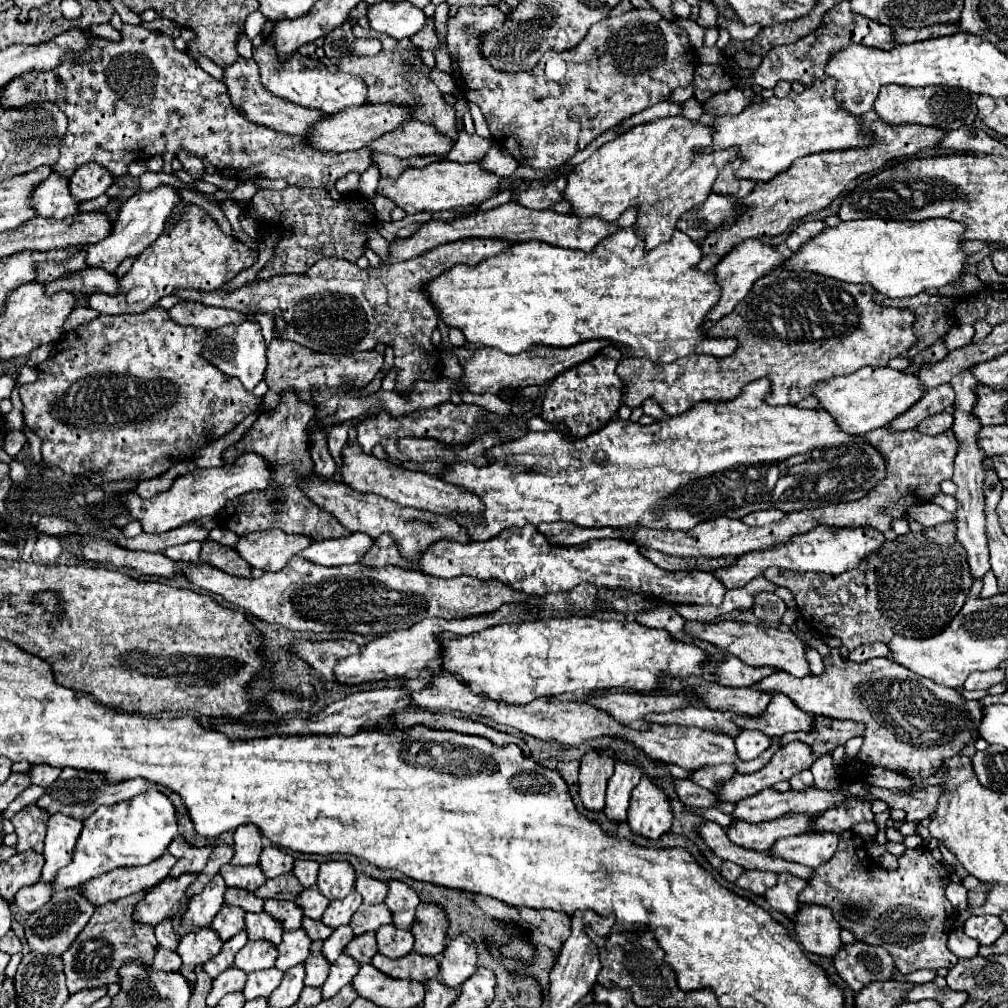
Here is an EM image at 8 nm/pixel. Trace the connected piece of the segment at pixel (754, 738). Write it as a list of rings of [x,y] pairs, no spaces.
[[[742,731],[736,737],[738,757],[744,757],[746,761],[758,757],[768,745],[770,745],[770,737],[764,733],[758,733],[758,731]]]

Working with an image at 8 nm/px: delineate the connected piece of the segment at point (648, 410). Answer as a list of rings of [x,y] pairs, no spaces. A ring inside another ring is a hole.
[[[651,399],[644,401],[642,405],[644,414],[652,416],[655,420],[662,420],[664,417],[663,409],[658,403]]]

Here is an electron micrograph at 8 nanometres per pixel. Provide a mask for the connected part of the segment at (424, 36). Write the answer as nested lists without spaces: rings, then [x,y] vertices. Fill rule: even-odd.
[[[428,19],[426,29],[422,29],[422,33],[416,33],[412,37],[412,43],[416,45],[416,49],[428,49],[428,51],[436,51],[438,47],[438,39],[436,39],[436,27],[434,27],[434,19]]]

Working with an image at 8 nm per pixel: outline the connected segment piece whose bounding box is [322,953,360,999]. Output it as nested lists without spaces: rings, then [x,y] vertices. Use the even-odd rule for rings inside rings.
[[[342,953],[342,955],[332,963],[330,975],[328,975],[328,979],[324,981],[324,985],[322,985],[322,995],[324,995],[324,999],[334,997],[344,985],[352,983],[352,979],[354,979],[354,975],[358,973],[358,969],[360,969],[360,963],[358,963],[356,959],[352,959],[350,955]]]

